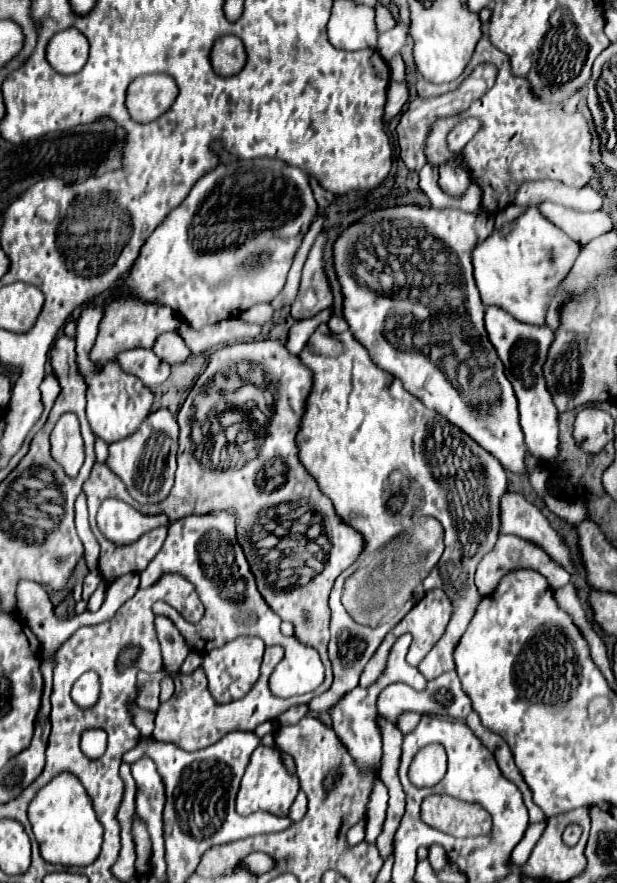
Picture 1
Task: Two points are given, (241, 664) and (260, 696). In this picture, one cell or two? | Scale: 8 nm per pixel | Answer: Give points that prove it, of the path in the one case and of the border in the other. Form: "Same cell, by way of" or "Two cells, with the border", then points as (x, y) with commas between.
Two cells, with the border (220, 705), (244, 698), (246, 694), (250, 693), (250, 690), (256, 685), (260, 676), (260, 668), (266, 645)

